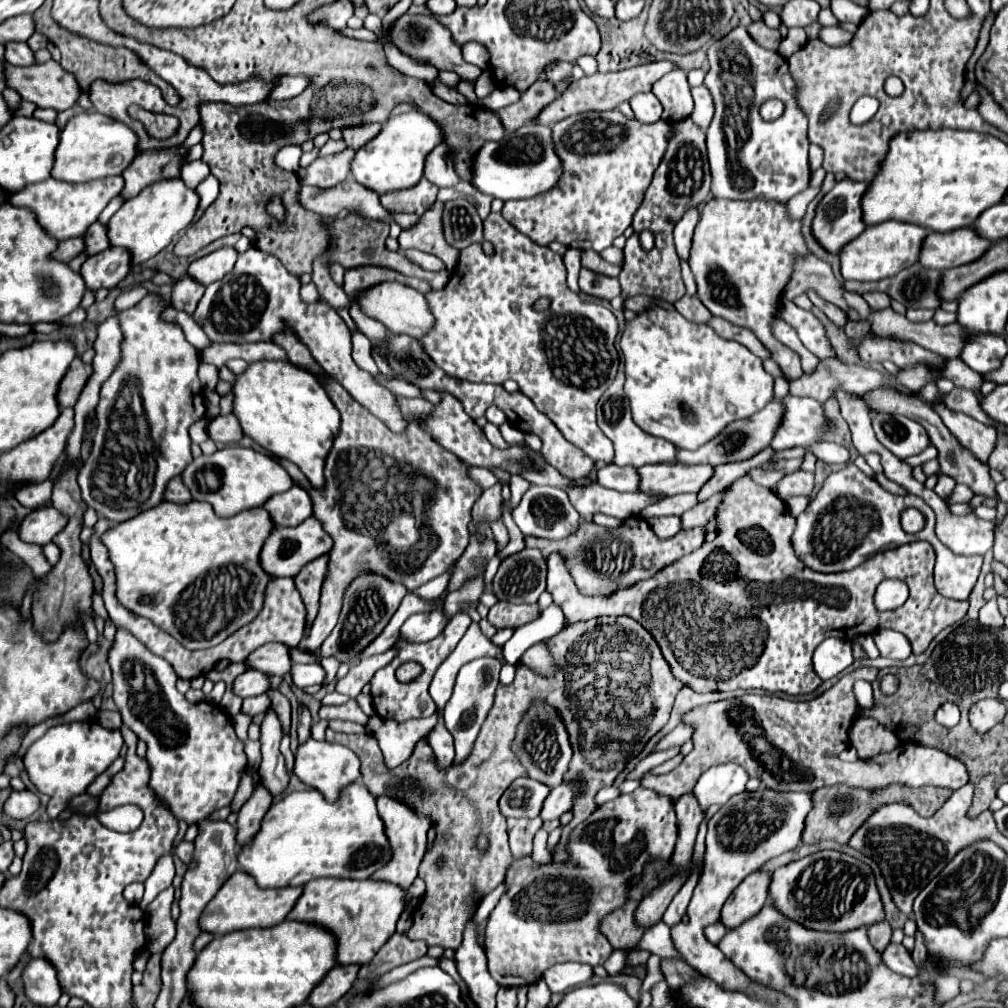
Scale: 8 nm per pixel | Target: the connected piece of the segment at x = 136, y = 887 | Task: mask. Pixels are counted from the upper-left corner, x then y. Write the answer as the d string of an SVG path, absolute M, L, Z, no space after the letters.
M132 883L125 889L125 899L131 903L131 905L137 905L141 901L144 893L144 884L143 883Z

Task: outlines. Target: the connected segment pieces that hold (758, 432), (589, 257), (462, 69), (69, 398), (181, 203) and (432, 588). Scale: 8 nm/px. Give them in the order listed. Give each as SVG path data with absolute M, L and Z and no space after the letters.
M773 399L765 405L763 411L755 413L753 417L747 417L747 419L741 419L741 421L735 421L735 423L727 425L723 433L719 433L715 439L711 439L709 443L705 443L697 451L679 451L677 461L683 461L683 463L711 463L711 465L745 461L749 457L757 455L761 449L771 445L771 439L775 437L775 431L781 425L783 415L785 415L785 405L781 401Z
M583 251L581 253L581 265L595 271L595 273L601 273L601 275L607 275L607 277L617 277L621 267L619 265L611 265L607 263L599 253L595 251Z
M405 13L397 21L393 21L389 35L391 35L391 43L407 57L425 61L437 69L455 71L459 77L469 79L469 81L475 81L481 75L479 67L475 67L463 59L461 45L455 43L455 39L451 37L451 31L445 25L441 25L433 15L409 15L409 13Z
M75 359L75 363L71 363L67 375L63 377L61 389L59 389L59 403L61 407L73 407L87 383L87 379L91 377L93 367L85 365L81 359Z
M181 177L151 183L137 197L127 199L123 207L111 217L107 225L111 245L127 247L133 255L133 263L139 265L155 257L161 249L165 249L173 241L173 237L193 221L197 205L199 205L197 191L189 189Z
M447 571L447 575L443 575L443 577L439 575L439 577L431 579L429 583L425 583L425 585L417 587L417 591L413 589L411 593L413 593L413 595L417 595L419 599L423 599L423 601L433 601L433 599L441 597L441 593L445 591L447 581L449 581L449 575L451 575L451 571Z

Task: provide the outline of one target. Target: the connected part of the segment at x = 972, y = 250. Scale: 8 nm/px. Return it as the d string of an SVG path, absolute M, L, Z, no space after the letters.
M971 227L947 233L929 233L923 243L919 261L931 269L951 269L973 263L989 251L993 241L983 239Z

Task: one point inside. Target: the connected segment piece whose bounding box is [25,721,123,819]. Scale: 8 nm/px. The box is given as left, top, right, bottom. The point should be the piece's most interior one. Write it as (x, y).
(69, 756)

